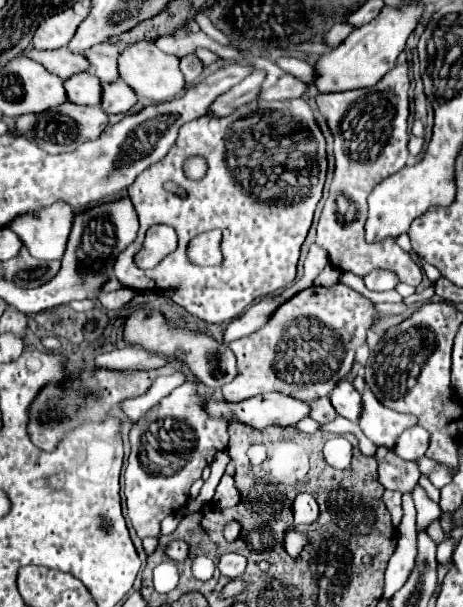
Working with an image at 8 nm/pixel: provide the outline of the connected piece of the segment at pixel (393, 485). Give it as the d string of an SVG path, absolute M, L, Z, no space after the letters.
M376 447L376 461L378 461L378 475L386 489L398 489L400 493L412 491L420 479L418 463L416 461L402 461L394 453L394 449Z

